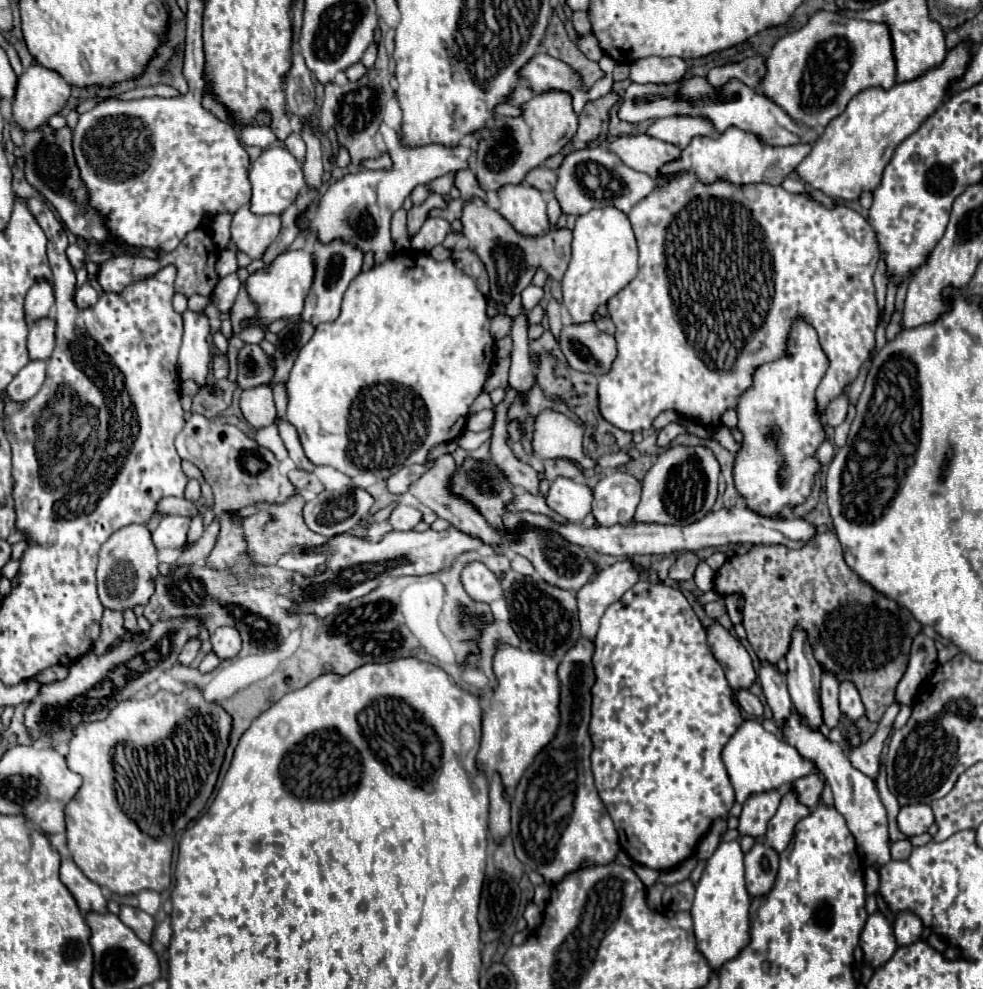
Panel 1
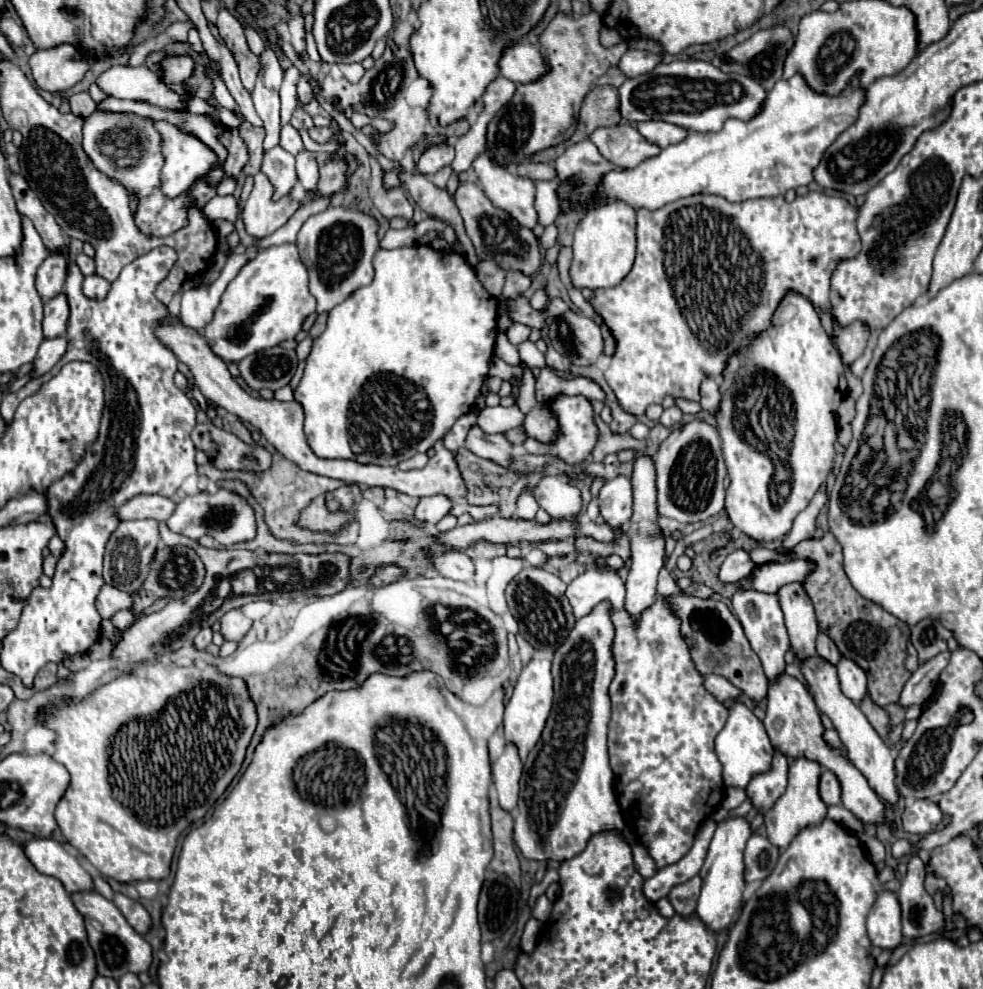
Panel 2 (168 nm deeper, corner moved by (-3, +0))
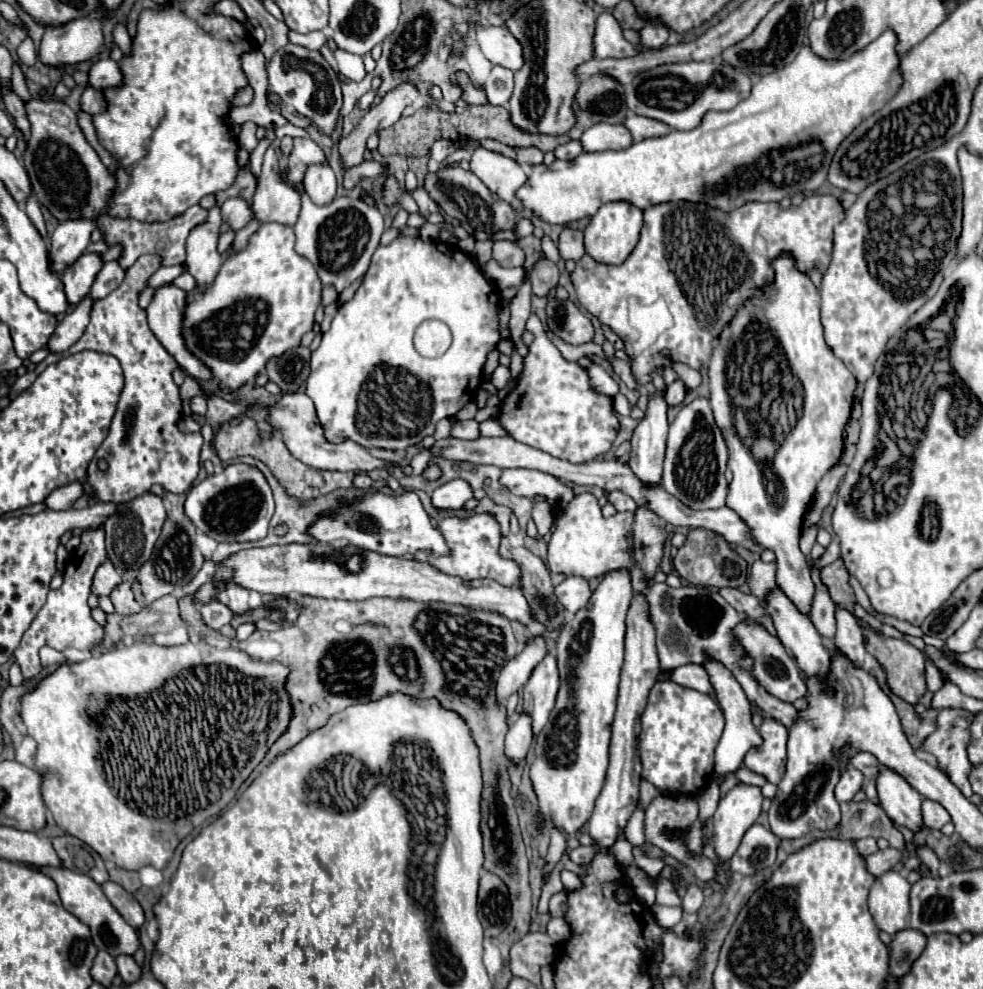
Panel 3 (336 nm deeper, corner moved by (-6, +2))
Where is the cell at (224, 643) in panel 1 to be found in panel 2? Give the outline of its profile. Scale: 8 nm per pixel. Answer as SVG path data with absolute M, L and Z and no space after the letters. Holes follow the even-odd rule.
M230 609L228 613L222 615L220 623L226 641L240 641L252 627L252 621L242 613L242 609Z

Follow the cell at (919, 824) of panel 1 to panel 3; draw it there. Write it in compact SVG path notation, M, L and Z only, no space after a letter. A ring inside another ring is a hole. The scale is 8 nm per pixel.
M923 799L921 815L923 815L925 827L929 827L929 829L941 829L945 823L951 821L951 817L945 811L945 807L939 805L937 801L931 801L931 799Z

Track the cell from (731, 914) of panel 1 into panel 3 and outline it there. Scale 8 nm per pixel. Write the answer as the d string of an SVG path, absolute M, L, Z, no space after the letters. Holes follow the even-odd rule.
M737 785L735 789L731 789L721 801L719 801L719 807L713 815L713 847L715 847L715 853L717 853L717 875L715 875L715 881L723 887L727 887L731 881L729 881L729 859L735 855L745 831L757 821L759 813L761 813L761 803L763 803L763 797L761 797L761 789L759 787L751 787L751 785Z

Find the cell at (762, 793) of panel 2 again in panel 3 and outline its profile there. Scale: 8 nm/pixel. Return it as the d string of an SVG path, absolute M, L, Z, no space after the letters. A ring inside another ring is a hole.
M765 719L759 733L763 737L763 745L745 755L745 767L763 775L769 783L779 783L781 775L785 775L787 729L775 719Z

